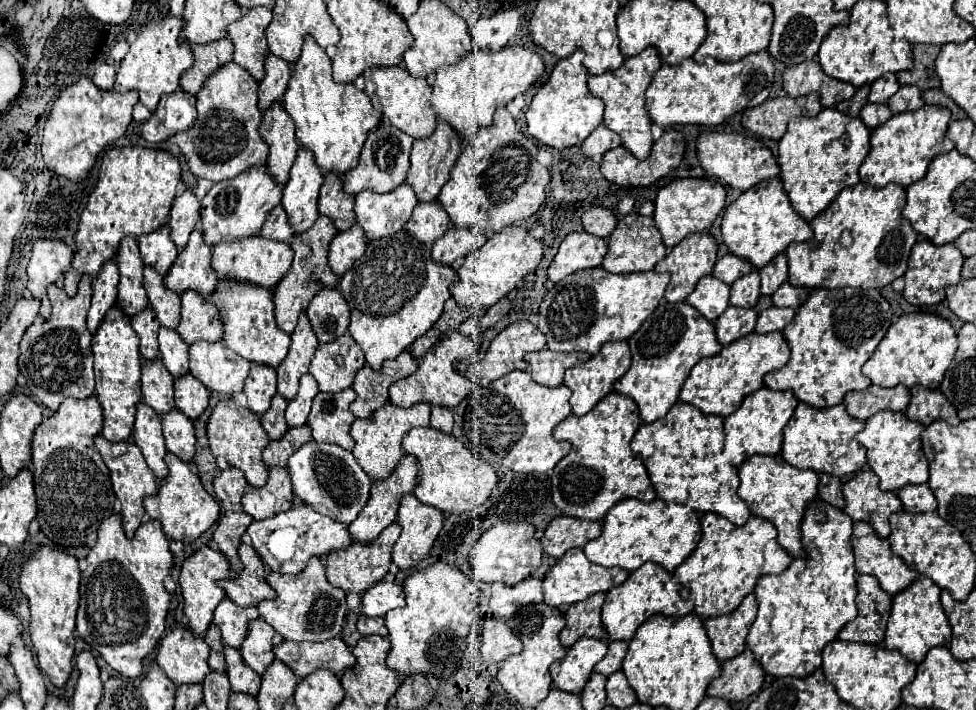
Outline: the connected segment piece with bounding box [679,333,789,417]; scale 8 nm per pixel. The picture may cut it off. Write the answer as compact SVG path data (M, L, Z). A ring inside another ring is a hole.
M765 333L765 335L745 335L731 345L723 347L719 355L701 359L689 373L683 383L679 399L683 403L695 405L703 415L719 415L729 417L741 407L745 395L763 387L763 375L775 369L781 369L789 361L789 347L781 333Z

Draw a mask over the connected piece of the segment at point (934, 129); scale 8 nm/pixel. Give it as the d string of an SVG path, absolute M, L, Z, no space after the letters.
M923 105L917 111L905 111L905 113L893 115L881 127L871 131L871 151L859 167L861 181L875 187L885 187L887 183L909 187L911 183L925 177L929 163L937 155L943 155L955 149L953 141L945 137L949 121L951 121L951 111L933 107L933 105Z

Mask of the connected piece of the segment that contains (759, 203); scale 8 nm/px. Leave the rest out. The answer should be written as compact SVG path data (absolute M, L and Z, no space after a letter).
M779 179L757 183L753 189L741 193L739 199L727 207L721 223L721 233L729 253L747 259L755 269L765 267L773 257L783 253L789 243L809 241L813 237L809 223L793 211Z

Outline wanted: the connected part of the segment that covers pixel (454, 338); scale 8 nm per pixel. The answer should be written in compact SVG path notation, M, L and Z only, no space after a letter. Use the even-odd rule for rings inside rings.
M447 331L443 335L443 339L439 343L435 343L427 351L427 355L419 361L417 371L409 379L401 379L389 389L391 405L405 407L405 409L411 405L417 405L417 403L431 403L431 405L439 405L439 407L447 407L447 409L457 407L473 389L473 383L467 377L459 375L453 369L453 363L469 359L475 353L475 349L477 349L477 345L471 337L465 337L459 331Z

